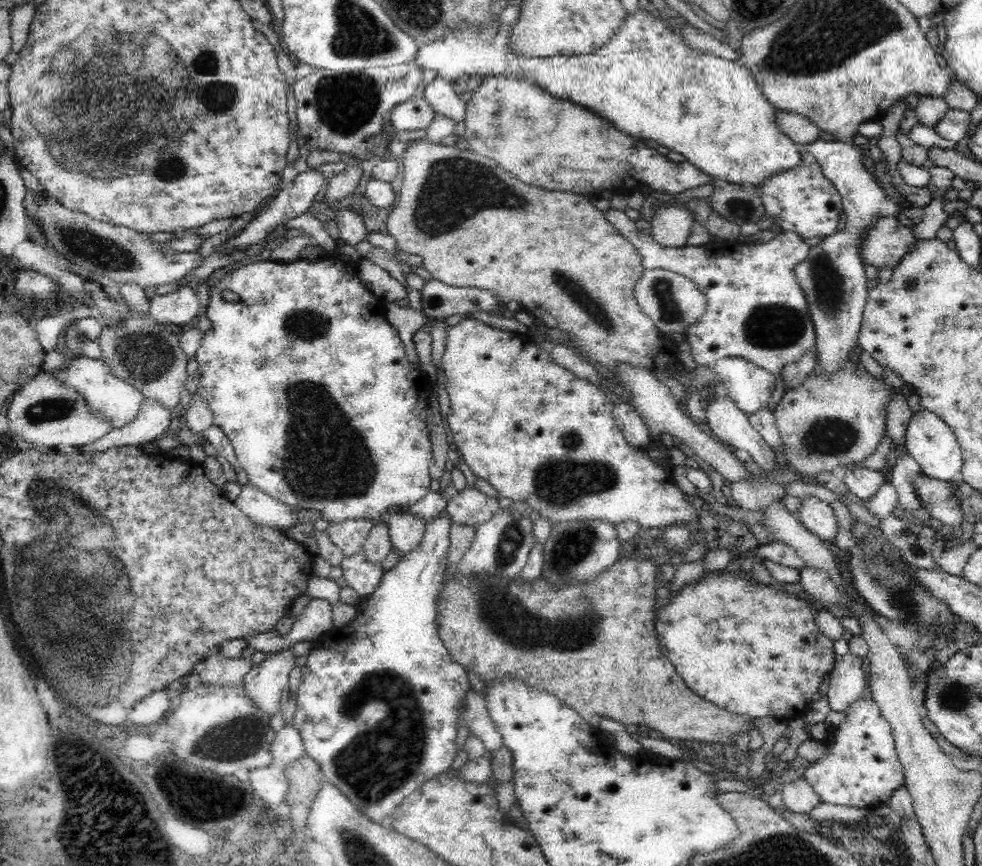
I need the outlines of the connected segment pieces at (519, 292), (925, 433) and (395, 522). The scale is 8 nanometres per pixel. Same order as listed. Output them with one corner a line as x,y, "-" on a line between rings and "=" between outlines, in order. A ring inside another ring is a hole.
426,138
410,141
400,157
402,164
403,179
401,184
400,200
393,207
388,218
387,233
397,242
400,251
419,256
421,258
421,268
430,274
431,280
439,280
454,288
477,288
491,292
499,302
503,302
510,307
511,303
516,303
524,308
535,320
540,320
541,324
554,333
556,337
563,337
563,345
569,348
584,362
596,362
604,366
606,370
614,370
616,366
627,364
631,368
639,368
649,372
658,382
667,387
677,404
686,400
688,388
674,375
672,368
680,366
678,346
666,331
659,329
656,322
642,312
637,303
634,288
636,282
640,280
645,268
640,253
636,247
607,220
604,212
597,209
589,198
580,196
572,192
556,192
536,185
522,184
516,180
512,173
506,172
495,160
476,154
468,150
461,151
449,143
433,143
=
920,410
912,416
908,422
904,436
906,455
910,456
920,467
920,472
930,478
941,481
955,481
959,478
962,466
962,454
960,446
950,431
948,425
940,420
939,416
=
406,510
391,512
387,525
391,550
398,555
398,561
409,556
420,546
426,522
412,516

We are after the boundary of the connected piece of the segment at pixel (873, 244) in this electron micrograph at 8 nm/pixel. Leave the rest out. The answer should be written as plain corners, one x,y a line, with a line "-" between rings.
898,218
883,219
864,238
862,255
864,263
880,268
890,265
894,268
907,248
917,240
912,238
911,230
900,227

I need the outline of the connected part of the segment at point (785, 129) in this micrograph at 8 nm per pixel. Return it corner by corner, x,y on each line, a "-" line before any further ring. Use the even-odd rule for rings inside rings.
775,110
776,126
799,147
807,145
813,140
819,139
819,128
804,118
801,114
786,112
784,110

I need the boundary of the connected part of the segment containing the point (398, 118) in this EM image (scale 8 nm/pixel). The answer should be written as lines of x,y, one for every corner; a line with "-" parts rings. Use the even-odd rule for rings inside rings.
417,95
397,104
390,111
393,132
425,129
431,121
433,108

